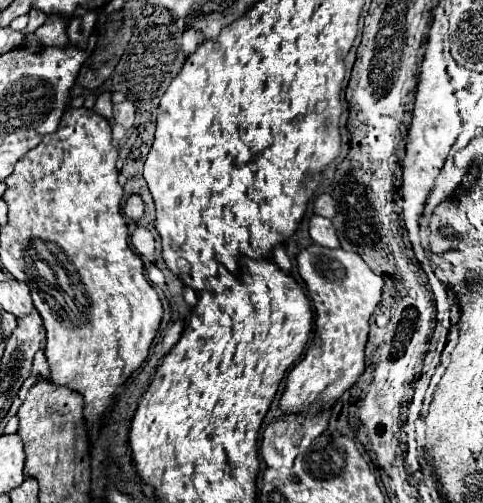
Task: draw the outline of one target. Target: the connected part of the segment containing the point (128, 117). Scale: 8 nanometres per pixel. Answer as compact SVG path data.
M124 101L124 103L118 103L114 105L114 119L118 125L130 129L134 125L134 105L130 101Z

